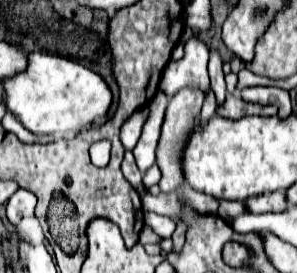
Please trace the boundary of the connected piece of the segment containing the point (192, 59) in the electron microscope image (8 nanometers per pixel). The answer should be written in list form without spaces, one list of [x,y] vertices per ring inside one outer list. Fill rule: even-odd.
[[[193,29],[193,33],[195,37],[191,37],[191,41],[185,43],[185,57],[181,61],[169,61],[167,69],[163,69],[159,89],[167,93],[169,99],[181,87],[197,85],[201,91],[207,91],[209,87],[209,75],[207,75],[209,47],[199,37],[197,29]]]

